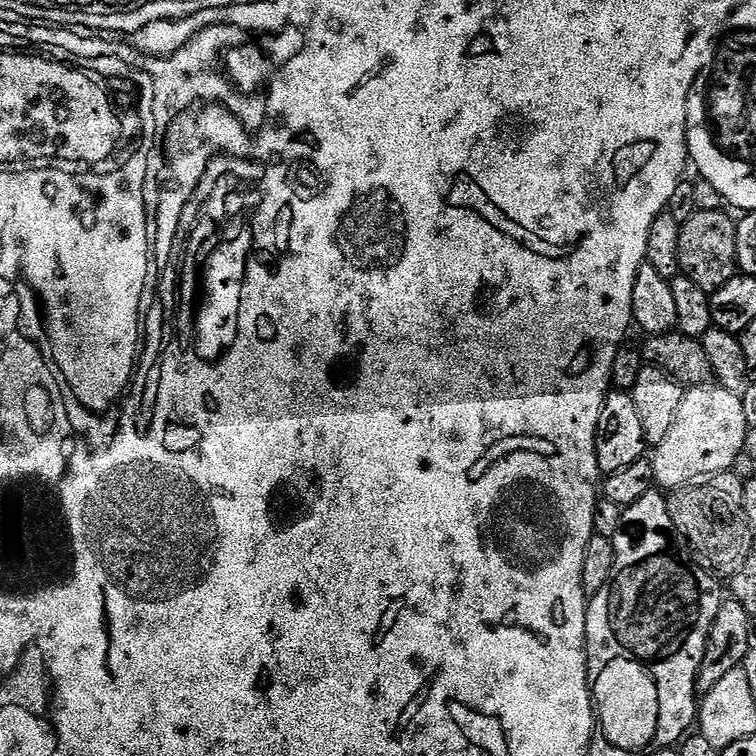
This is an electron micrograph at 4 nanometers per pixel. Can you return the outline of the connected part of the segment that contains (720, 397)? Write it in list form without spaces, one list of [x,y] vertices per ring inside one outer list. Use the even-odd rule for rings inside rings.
[[[716,382],[689,387],[682,398],[682,410],[678,410],[678,418],[674,418],[674,426],[670,426],[670,434],[666,434],[661,444],[655,445],[650,456],[657,485],[675,490],[701,478],[715,476],[717,472],[729,471],[740,452],[744,451],[749,431],[746,410],[739,391],[732,391]]]

